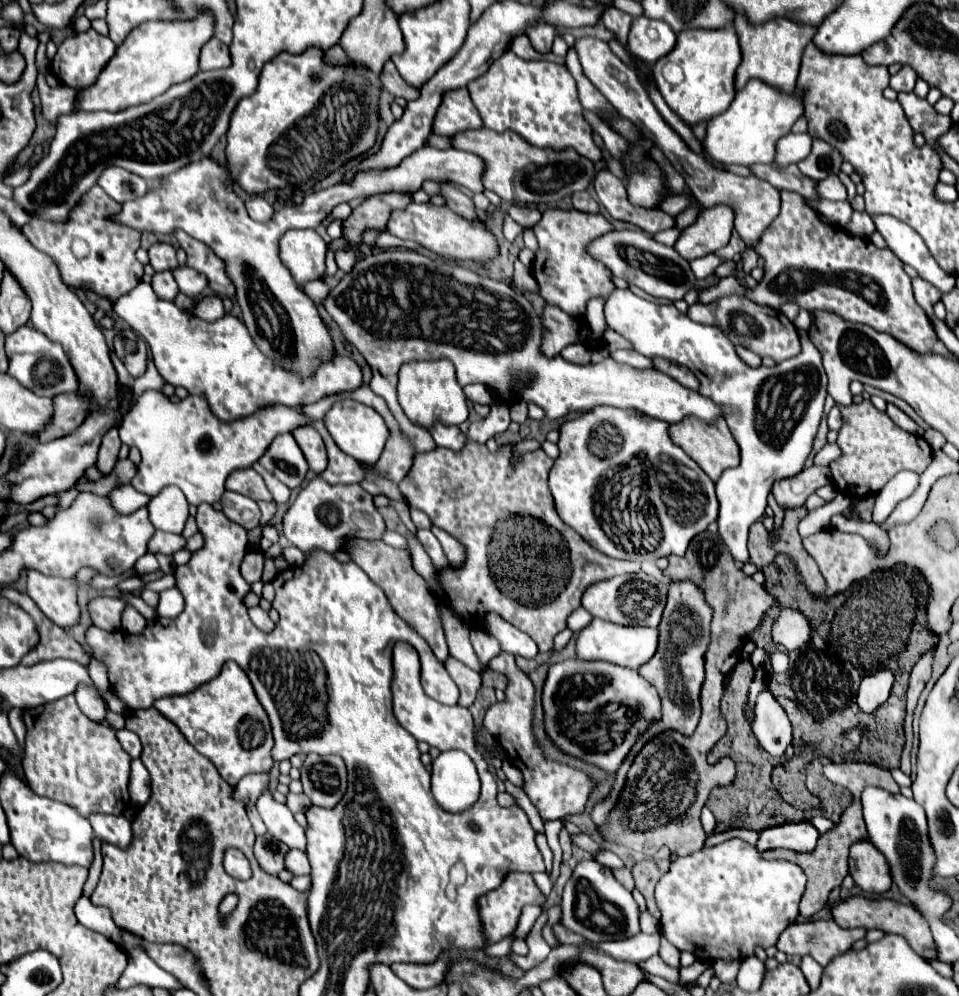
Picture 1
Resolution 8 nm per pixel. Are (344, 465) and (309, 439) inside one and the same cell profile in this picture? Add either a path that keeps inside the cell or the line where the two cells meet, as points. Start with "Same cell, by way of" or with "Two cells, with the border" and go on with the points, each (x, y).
Two cells, with the border (309, 424), (313, 428), (315, 428), (317, 432), (320, 432), (321, 438), (325, 443), (328, 454), (327, 469), (324, 472), (321, 472), (319, 475)

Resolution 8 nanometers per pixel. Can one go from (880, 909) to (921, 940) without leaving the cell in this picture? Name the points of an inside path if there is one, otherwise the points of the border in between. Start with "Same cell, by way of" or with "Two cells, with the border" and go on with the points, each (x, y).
Same cell, by way of (892, 921)

